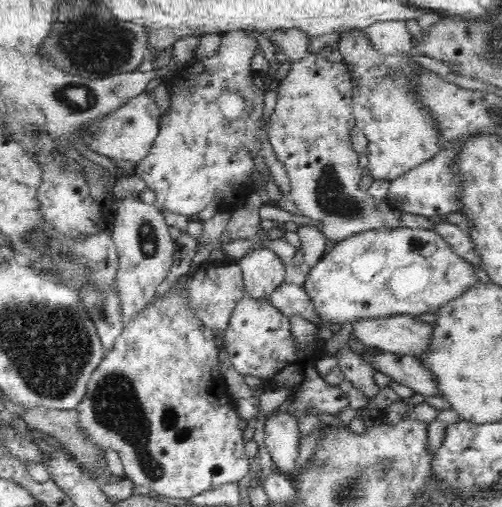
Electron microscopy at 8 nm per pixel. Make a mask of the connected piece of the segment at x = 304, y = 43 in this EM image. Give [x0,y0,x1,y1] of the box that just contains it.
[255,27,403,240]

